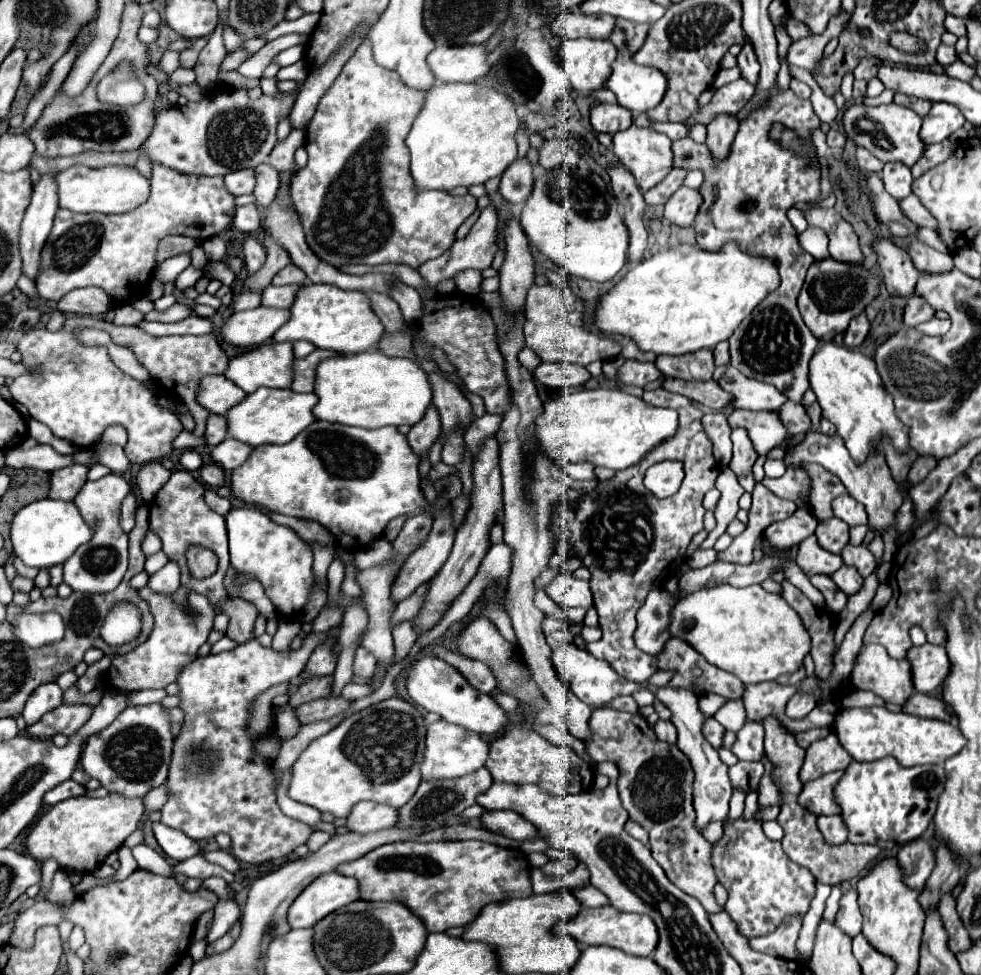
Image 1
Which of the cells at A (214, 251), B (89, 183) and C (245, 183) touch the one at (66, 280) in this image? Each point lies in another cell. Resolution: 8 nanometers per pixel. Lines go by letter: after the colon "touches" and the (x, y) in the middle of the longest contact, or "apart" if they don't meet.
A: touches (211, 237)
B: touches (111, 213)
C: touches (227, 189)

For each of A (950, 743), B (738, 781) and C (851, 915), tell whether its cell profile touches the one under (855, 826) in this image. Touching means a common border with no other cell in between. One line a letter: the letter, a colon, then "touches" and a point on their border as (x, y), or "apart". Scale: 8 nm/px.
A: touches (898, 762)
B: apart
C: apart

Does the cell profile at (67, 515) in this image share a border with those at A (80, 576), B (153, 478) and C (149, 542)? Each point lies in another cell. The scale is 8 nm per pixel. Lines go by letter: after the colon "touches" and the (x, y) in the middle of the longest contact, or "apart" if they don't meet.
A: touches (87, 526)
B: apart
C: apart

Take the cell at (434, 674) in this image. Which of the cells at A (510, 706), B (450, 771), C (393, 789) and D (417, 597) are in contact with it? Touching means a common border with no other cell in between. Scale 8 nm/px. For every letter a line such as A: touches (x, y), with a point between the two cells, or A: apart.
A: touches (500, 706)
B: touches (461, 725)
C: touches (415, 705)
D: apart

